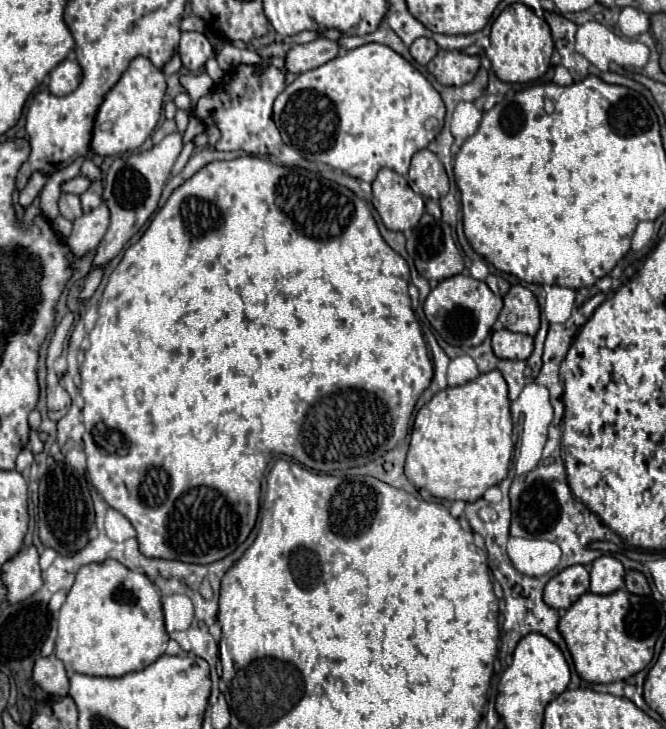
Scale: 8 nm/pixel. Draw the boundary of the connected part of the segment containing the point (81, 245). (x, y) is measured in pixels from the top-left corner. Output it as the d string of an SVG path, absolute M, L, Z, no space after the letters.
M102 203L98 209L84 213L80 219L74 221L74 235L68 237L68 247L74 257L84 257L86 253L94 251L104 237L110 223L110 213L106 209L106 203Z

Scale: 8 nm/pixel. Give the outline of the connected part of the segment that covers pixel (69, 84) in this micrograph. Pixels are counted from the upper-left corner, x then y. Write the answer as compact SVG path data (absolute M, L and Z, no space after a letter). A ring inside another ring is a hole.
M66 59L50 73L48 89L54 95L68 95L78 87L78 83L80 83L80 65L76 61Z

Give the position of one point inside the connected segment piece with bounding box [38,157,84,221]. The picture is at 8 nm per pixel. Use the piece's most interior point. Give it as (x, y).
(51, 192)

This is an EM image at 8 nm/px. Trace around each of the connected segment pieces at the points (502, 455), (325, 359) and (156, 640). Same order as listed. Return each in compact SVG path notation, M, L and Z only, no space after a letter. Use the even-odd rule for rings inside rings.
M488 371L458 387L446 387L436 393L418 413L412 429L412 437L406 455L406 477L408 481L420 489L428 489L438 499L462 499L466 503L478 501L484 491L492 485L498 485L506 475L512 459L514 443L512 443L512 415L510 415L510 399L508 385L500 371Z
M252 155L246 157L238 157L232 161L212 161L208 165L204 165L198 173L194 173L184 185L180 185L170 199L166 201L166 205L162 209L156 211L154 219L150 221L148 229L144 231L144 235L126 249L120 265L112 271L104 295L98 303L98 312L81 312L71 339L67 354L67 370L68 371L68 355L70 351L78 353L78 373L74 375L74 385L80 391L80 397L84 403L80 405L80 421L70 429L70 433L80 427L80 435L82 435L82 443L87 460L86 478L90 483L90 495L95 510L95 521L90 529L96 529L96 537L100 535L100 527L96 521L96 499L102 499L106 503L106 511L102 517L102 531L104 535L108 535L112 541L126 541L130 537L138 539L138 545L142 549L142 553L146 557L160 557L160 559L176 559L176 561L184 561L184 563L214 563L220 561L222 557L230 555L240 543L246 541L246 537L250 535L254 523L256 523L256 515L258 515L258 501L260 501L260 481L262 475L266 471L266 465L270 461L270 455L278 455L278 453L286 453L290 457L294 457L298 463L302 463L308 469L316 469L316 471L336 471L336 469L350 469L350 467L358 467L358 465L366 465L378 457L382 457L382 453L394 449L394 445L398 445L406 433L408 433L408 423L416 405L418 395L430 385L432 381L432 363L428 359L428 349L426 343L422 339L422 331L420 325L412 313L410 307L410 297L408 297L408 281L410 281L410 269L408 263L386 245L386 241L382 239L378 225L372 217L372 211L368 207L366 201L358 199L350 189L322 177L320 173L312 173L308 169L300 169L300 167L282 167Z
M118 561L84 565L60 609L56 657L68 671L122 677L140 671L164 655L170 637L164 627L162 601L154 583Z

